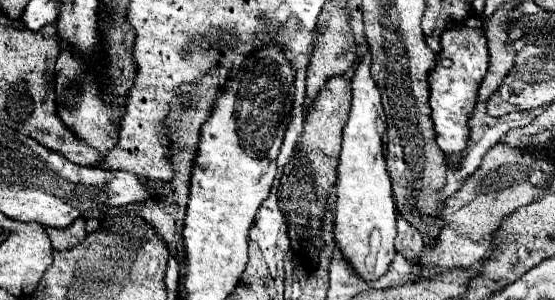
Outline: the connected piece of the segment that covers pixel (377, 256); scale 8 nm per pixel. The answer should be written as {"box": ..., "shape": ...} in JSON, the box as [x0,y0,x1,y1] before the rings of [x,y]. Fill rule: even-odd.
{"box":[333,56,395,280],"shape":[[[365,56],[361,64],[355,66],[353,74],[353,102],[351,102],[351,112],[349,120],[343,128],[343,144],[341,144],[341,156],[339,156],[339,166],[337,166],[337,200],[335,200],[335,228],[333,228],[333,238],[347,260],[347,264],[357,272],[359,278],[363,280],[377,280],[381,278],[387,270],[389,264],[393,262],[395,256],[395,202],[391,196],[391,182],[385,170],[385,112],[381,106],[381,94],[369,74],[371,58]]]}

